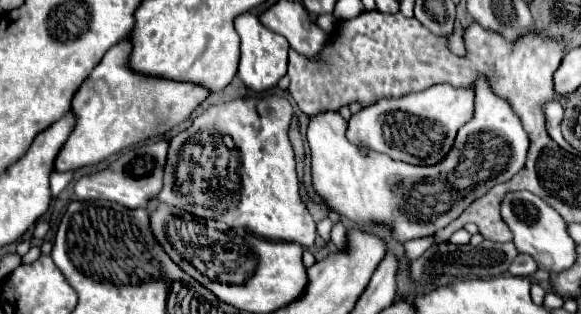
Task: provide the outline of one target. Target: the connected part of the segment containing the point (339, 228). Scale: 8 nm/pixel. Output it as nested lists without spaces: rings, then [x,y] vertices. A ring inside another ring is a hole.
[[[337,221],[331,229],[331,241],[335,243],[337,249],[341,249],[345,245],[345,239],[347,239],[347,227],[343,221]]]

